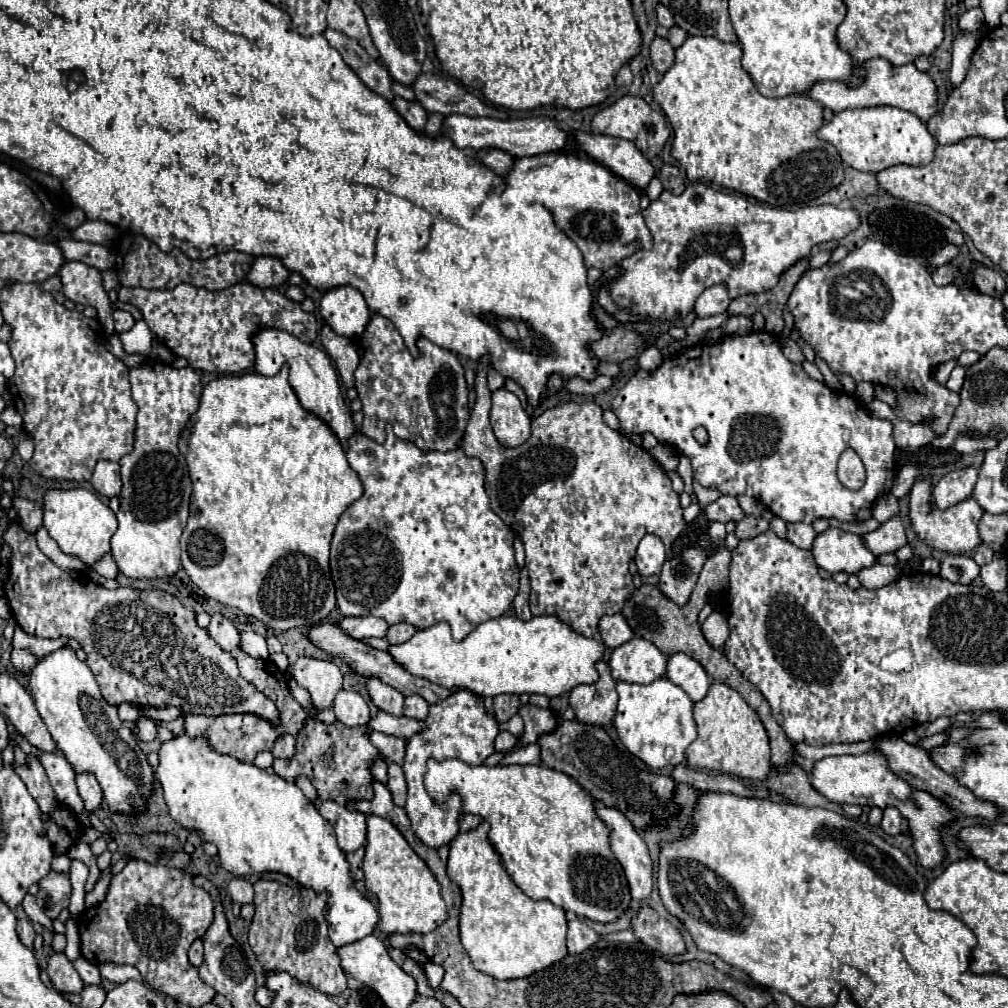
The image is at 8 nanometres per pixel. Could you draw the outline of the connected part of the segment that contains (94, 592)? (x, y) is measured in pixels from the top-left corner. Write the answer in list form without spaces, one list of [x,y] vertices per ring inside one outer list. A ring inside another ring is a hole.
[[[13,523],[5,535],[3,535],[3,541],[11,545],[13,549],[13,557],[11,557],[11,571],[9,571],[9,577],[3,585],[3,591],[7,595],[7,601],[11,605],[11,613],[15,617],[15,621],[19,623],[19,627],[23,631],[27,631],[29,635],[39,635],[39,637],[45,637],[45,639],[57,639],[57,637],[67,637],[67,639],[77,639],[81,649],[87,653],[87,661],[85,665],[91,669],[91,673],[95,675],[95,681],[103,693],[103,697],[107,699],[107,703],[111,705],[119,705],[123,701],[127,703],[139,703],[141,707],[169,707],[169,705],[175,705],[179,707],[185,715],[187,713],[199,713],[199,715],[231,715],[231,713],[253,713],[253,715],[259,715],[261,719],[269,721],[271,725],[279,725],[279,711],[275,707],[275,703],[265,697],[253,683],[245,681],[241,675],[239,675],[239,669],[237,669],[237,661],[231,653],[223,651],[213,639],[211,635],[207,633],[207,629],[199,627],[197,621],[195,621],[195,613],[191,609],[187,609],[177,597],[165,593],[165,591],[159,591],[159,589],[153,589],[153,591],[137,591],[137,589],[131,589],[131,587],[117,587],[117,589],[105,589],[97,583],[93,583],[87,573],[83,571],[63,571],[59,569],[47,555],[41,553],[41,549],[37,547],[35,543],[35,535],[27,533],[19,523]]]

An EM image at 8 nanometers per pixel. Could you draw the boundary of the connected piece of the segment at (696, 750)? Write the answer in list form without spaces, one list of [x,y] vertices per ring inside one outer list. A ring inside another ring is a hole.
[[[719,681],[711,683],[707,695],[695,703],[693,719],[697,723],[697,739],[687,747],[687,761],[691,767],[707,767],[751,781],[767,779],[771,771],[771,749],[765,727],[737,691]]]

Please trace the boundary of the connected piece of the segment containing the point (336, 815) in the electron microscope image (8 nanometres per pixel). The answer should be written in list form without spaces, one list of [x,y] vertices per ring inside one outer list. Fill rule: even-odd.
[[[331,799],[319,803],[319,813],[333,825],[337,835],[337,845],[341,851],[349,853],[365,845],[367,825],[363,813],[355,809],[347,809],[345,805],[339,805]]]

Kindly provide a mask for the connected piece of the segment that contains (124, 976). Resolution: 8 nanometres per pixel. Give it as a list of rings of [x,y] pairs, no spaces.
[[[103,963],[99,965],[99,971],[101,971],[101,977],[103,979],[109,979],[113,983],[125,983],[129,979],[133,981],[143,981],[141,973],[133,967],[133,965],[117,965],[117,963]]]

